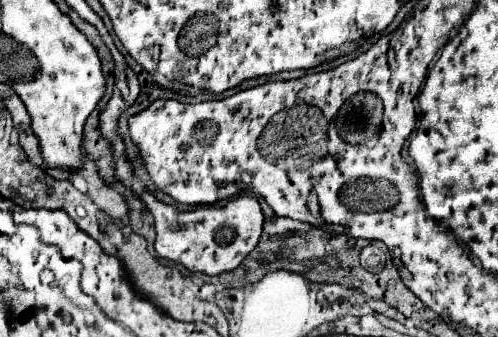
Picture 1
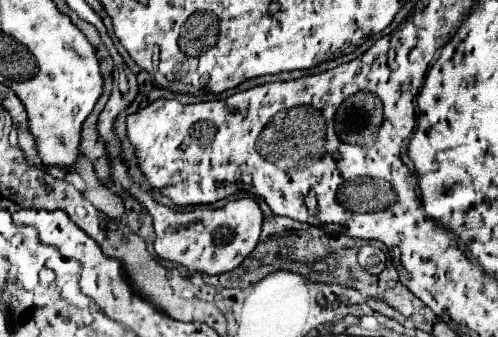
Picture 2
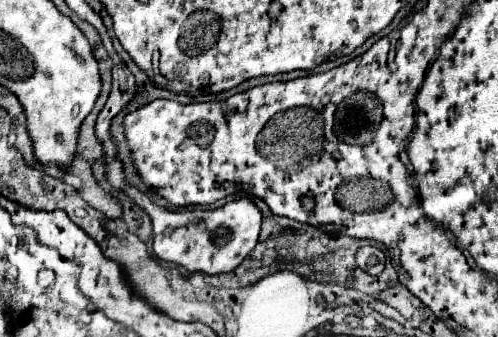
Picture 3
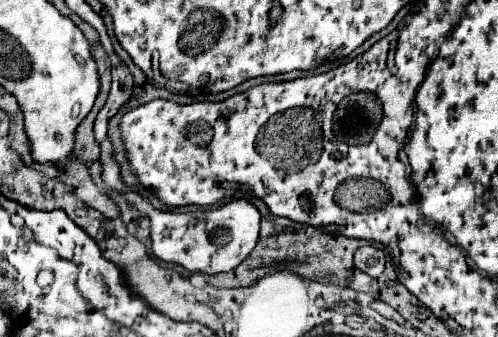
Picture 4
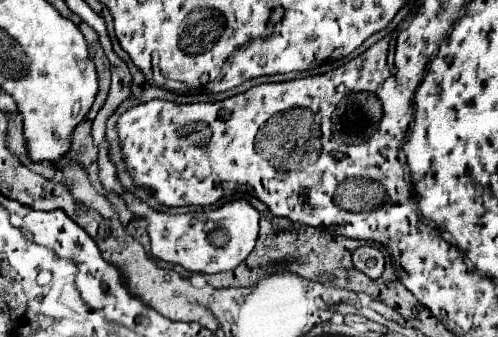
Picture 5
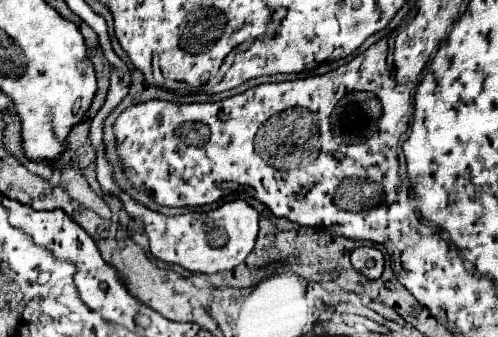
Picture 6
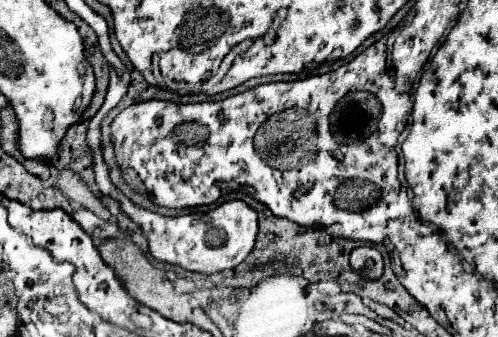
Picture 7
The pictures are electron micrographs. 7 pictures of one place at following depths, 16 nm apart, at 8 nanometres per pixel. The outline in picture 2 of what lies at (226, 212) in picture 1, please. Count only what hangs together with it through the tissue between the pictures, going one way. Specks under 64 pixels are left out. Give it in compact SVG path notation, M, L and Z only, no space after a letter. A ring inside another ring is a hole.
M138 196L138 200L142 202L142 206L152 214L154 218L154 230L156 230L156 240L154 240L154 250L160 258L176 262L186 266L190 272L202 272L202 274L222 274L222 272L230 272L234 268L240 266L240 262L256 248L258 238L260 238L260 230L262 230L262 210L256 202L256 198L240 198L240 200L232 200L228 202L224 208L208 208L204 212L176 212L176 208L158 204L156 200L142 200L144 196Z

